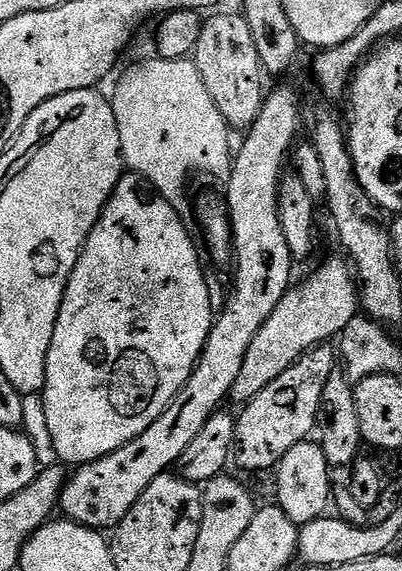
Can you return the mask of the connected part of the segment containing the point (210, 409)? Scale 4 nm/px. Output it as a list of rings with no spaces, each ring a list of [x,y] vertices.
[[[279,88],[276,92],[266,93],[261,114],[253,122],[251,128],[246,129],[243,145],[238,145],[233,156],[231,171],[226,177],[227,192],[225,199],[227,210],[231,214],[231,233],[235,239],[235,254],[233,257],[233,269],[235,268],[235,285],[231,288],[231,297],[223,308],[223,313],[218,313],[217,319],[211,325],[211,333],[203,347],[203,353],[199,355],[199,361],[191,372],[182,390],[180,390],[171,405],[133,442],[129,442],[124,448],[115,452],[105,454],[101,458],[89,461],[88,464],[80,464],[70,473],[65,484],[61,499],[61,512],[68,520],[76,520],[78,524],[84,524],[87,528],[96,530],[114,529],[129,510],[149,490],[149,486],[158,476],[170,473],[178,465],[181,454],[189,447],[189,442],[205,430],[205,422],[215,412],[224,407],[223,399],[226,401],[233,390],[233,382],[237,382],[237,374],[241,374],[241,366],[245,362],[245,354],[249,354],[249,345],[253,338],[257,338],[257,330],[269,322],[269,314],[277,310],[277,302],[286,294],[288,288],[292,287],[291,251],[285,242],[285,234],[281,230],[279,221],[279,181],[284,175],[283,167],[289,164],[289,153],[294,149],[299,136],[299,108],[295,105],[295,92],[291,88]]]

